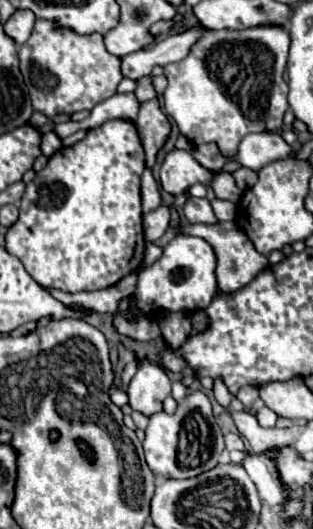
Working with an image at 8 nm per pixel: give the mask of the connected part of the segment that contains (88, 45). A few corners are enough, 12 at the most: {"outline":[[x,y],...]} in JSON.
{"outline":[[36,20],[18,54],[48,118],[114,96],[120,58],[102,36]]}

